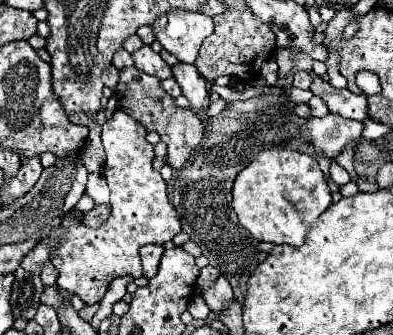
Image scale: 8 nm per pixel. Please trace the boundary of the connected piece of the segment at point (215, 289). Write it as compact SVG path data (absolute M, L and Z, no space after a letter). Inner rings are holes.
M220 275L210 287L206 287L202 291L202 297L208 303L208 307L212 311L216 311L216 313L220 313L224 307L228 307L228 303L234 299L232 287L230 287L230 283L228 283L228 279L224 275Z

